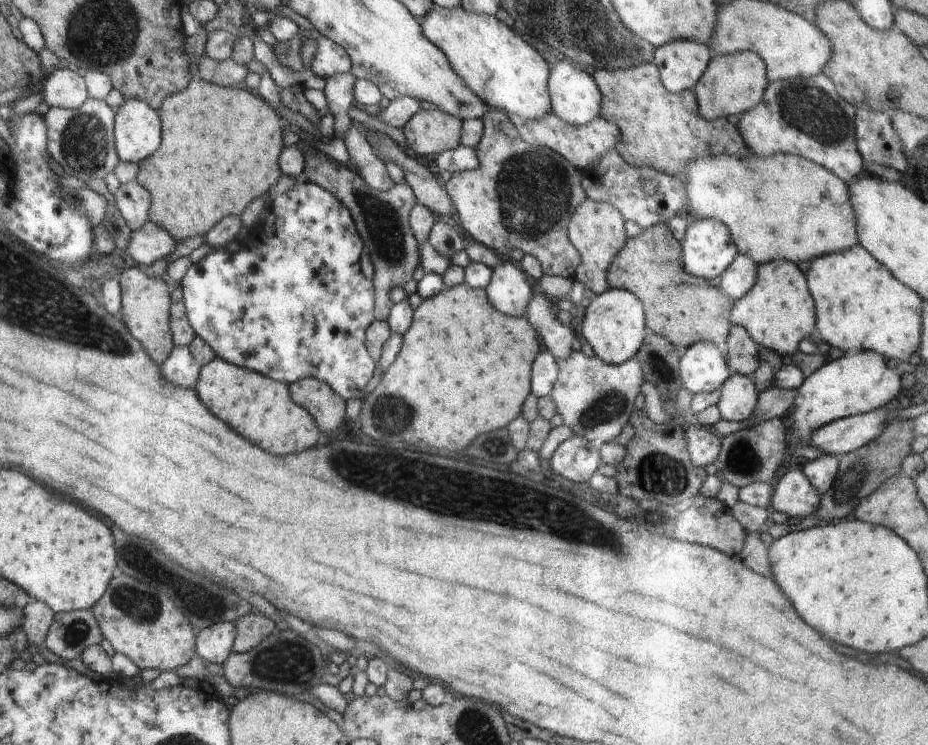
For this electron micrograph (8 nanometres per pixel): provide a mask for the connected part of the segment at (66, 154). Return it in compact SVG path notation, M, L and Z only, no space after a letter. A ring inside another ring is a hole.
M88 97L79 109L50 107L44 117L47 126L47 149L56 162L59 162L65 172L82 180L105 178L118 164L112 128L114 110L104 99Z

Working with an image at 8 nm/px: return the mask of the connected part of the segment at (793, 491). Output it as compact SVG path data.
M790 470L781 478L774 480L774 492L771 504L774 510L790 516L815 514L821 496L811 485L802 470Z

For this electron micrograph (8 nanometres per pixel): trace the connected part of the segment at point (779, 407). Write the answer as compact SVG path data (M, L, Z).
M776 386L768 387L766 390L763 390L759 393L758 404L756 405L755 412L753 415L756 416L754 422L750 418L750 424L748 426L756 426L762 421L780 417L782 415L788 415L793 408L793 404L797 395L797 389L784 390Z

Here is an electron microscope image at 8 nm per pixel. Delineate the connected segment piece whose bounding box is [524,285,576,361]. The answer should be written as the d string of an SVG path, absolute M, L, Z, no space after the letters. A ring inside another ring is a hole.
M535 285L529 298L524 318L535 328L540 336L542 347L558 361L566 358L572 350L572 340L576 336L573 326L561 323L556 315L556 302Z

